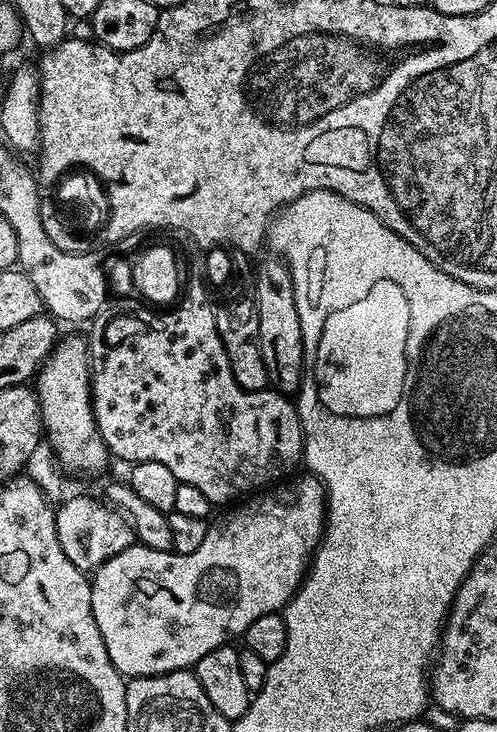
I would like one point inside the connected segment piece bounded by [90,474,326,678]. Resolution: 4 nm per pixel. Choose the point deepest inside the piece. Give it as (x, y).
(158, 612)

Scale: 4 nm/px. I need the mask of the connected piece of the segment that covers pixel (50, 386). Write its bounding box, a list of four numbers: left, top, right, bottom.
[34,335,110,476]

